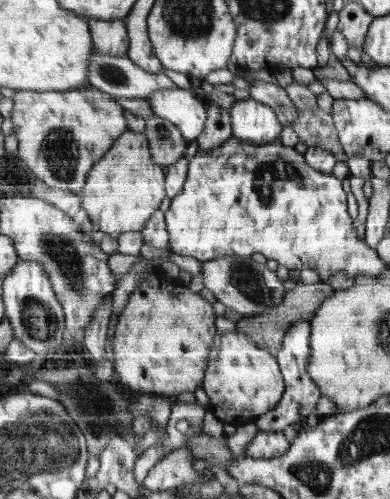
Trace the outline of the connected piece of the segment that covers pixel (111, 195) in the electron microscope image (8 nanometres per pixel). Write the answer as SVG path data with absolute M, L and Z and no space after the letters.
M129 130L113 143L112 149L89 171L81 196L84 213L101 234L108 233L113 238L129 231L142 232L167 197L166 174L167 168L153 159L145 131L134 133Z

